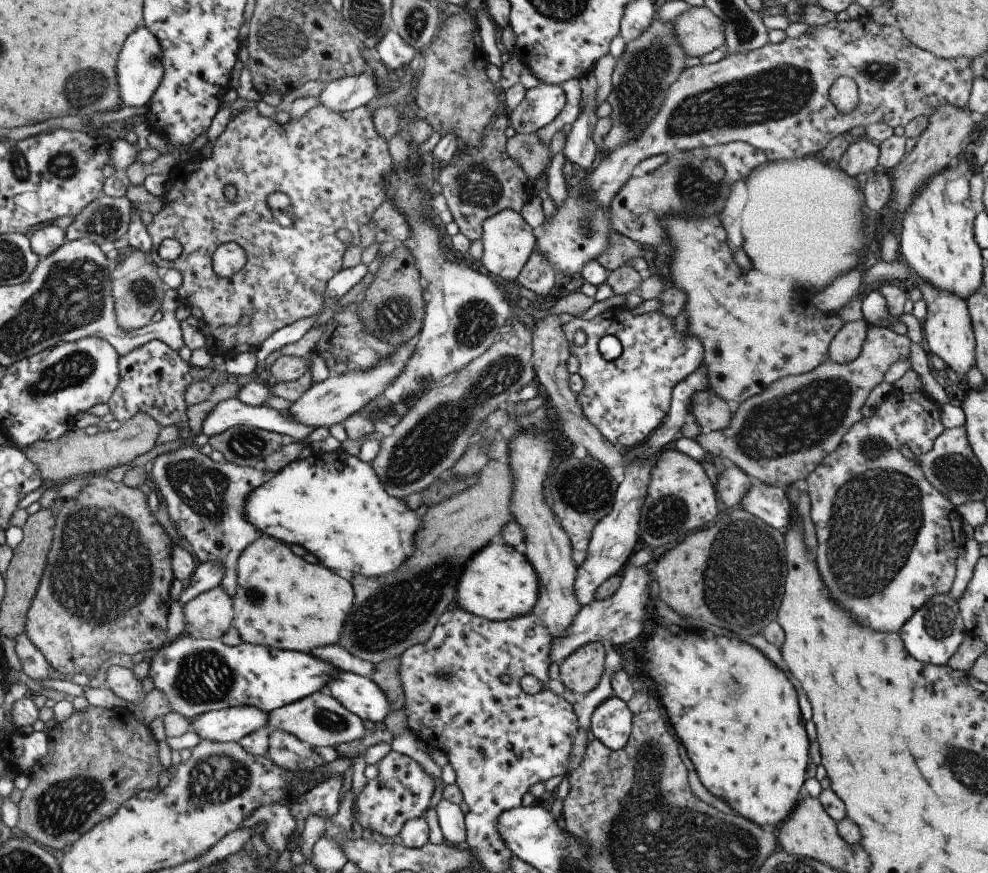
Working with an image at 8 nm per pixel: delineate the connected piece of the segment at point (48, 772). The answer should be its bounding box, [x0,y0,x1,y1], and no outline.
[21,705,162,850]

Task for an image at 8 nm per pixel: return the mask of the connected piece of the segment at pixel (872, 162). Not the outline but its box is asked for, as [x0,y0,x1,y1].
[836,139,879,180]

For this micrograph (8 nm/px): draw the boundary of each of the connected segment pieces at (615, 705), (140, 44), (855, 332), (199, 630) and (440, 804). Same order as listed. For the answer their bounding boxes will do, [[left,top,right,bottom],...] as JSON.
[[588,694,632,751],[116,27,163,106],[827,319,869,364],[181,586,232,639],[435,799,465,847]]

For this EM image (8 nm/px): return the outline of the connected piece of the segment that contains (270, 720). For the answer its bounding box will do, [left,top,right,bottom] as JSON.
[266,690,367,747]

